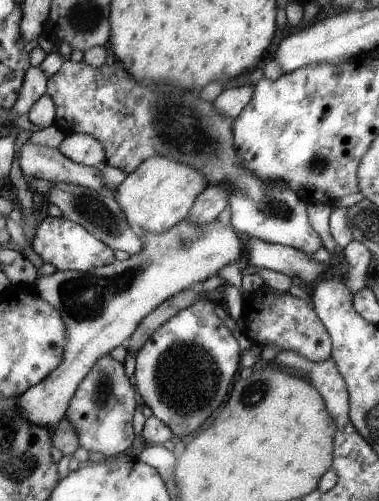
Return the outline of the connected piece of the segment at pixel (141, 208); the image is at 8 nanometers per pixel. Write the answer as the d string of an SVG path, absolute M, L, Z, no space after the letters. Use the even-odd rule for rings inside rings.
M155 155L127 175L114 197L121 205L127 222L133 228L137 225L140 236L143 231L167 231L189 216L195 199L206 190L207 185L206 176L191 165Z

